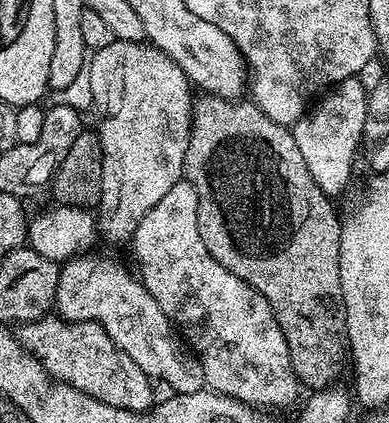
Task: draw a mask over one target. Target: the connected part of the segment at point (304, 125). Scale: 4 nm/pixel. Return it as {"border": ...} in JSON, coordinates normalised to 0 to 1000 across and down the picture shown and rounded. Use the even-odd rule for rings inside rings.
{"border":[[[913,182],[866,199],[846,220],[830,222],[751,303],[771,371],[781,371],[792,409],[802,409],[802,428],[812,428],[828,454],[851,466],[866,466],[900,433],[910,374],[920,366],[920,345],[941,310],[941,281],[951,272],[941,246],[946,206],[925,189]]]}

